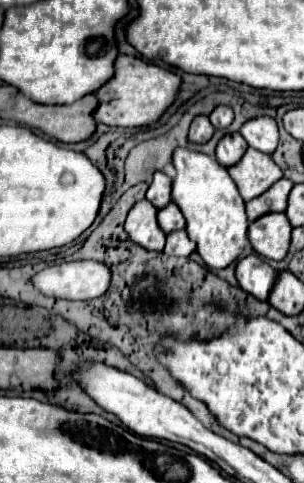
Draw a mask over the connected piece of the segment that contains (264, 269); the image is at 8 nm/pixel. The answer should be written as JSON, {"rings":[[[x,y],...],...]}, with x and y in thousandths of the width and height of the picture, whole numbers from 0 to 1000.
{"rings":[[[839,526],[793,534],[773,551],[773,571],[780,571],[786,592],[852,621],[878,621],[885,600],[905,584],[905,567],[911,559],[891,555],[885,542],[872,542],[865,534]]]}

